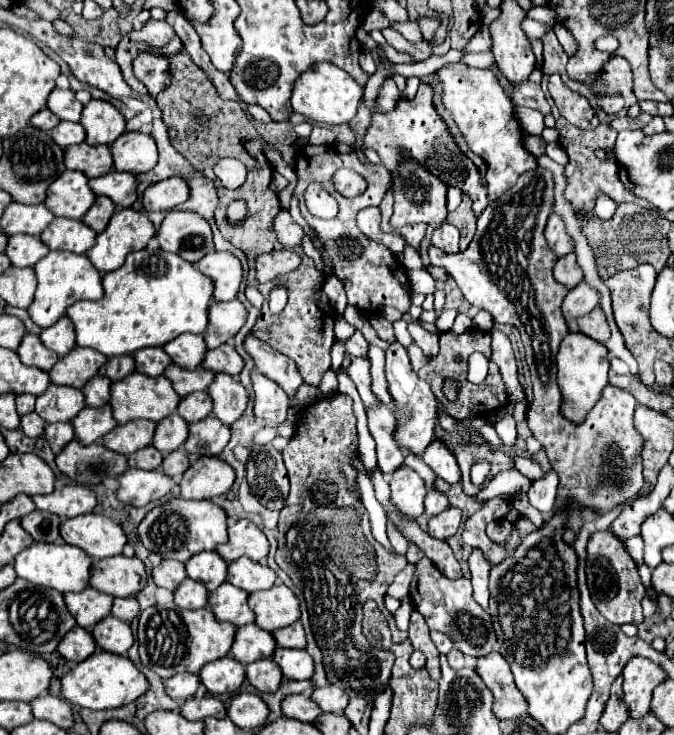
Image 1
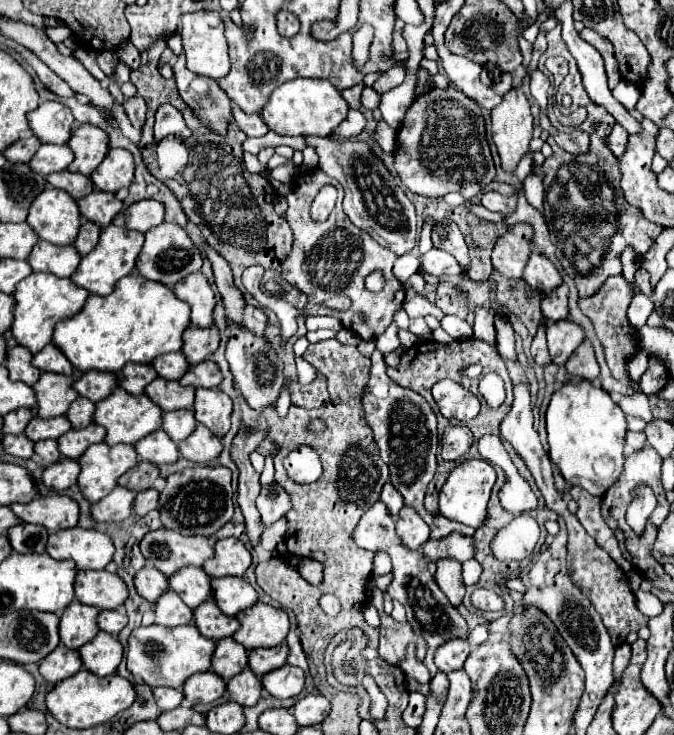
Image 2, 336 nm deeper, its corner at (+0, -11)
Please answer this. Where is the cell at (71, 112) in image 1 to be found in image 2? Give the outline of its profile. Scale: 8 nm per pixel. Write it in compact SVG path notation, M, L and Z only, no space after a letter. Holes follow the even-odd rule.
M44 101L28 113L28 123L42 143L64 145L72 135L74 117L70 107L66 107L64 103Z

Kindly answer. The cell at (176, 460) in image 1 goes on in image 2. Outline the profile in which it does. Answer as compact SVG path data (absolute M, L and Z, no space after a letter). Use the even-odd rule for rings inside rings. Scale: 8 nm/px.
M146 489L146 491L142 491L136 497L136 501L134 501L134 511L138 515L146 515L148 511L156 509L158 507L158 495L160 495L158 489Z

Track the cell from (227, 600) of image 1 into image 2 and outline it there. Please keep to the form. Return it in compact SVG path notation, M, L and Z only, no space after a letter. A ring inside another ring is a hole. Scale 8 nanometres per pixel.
M212 599L194 609L194 623L206 639L216 639L216 641L232 637L234 631L238 631L238 619L224 615Z

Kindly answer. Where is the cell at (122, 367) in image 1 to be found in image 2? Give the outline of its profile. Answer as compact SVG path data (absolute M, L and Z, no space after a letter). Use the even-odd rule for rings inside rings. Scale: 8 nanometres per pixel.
M88 371L74 383L74 389L82 397L94 403L106 399L116 387L118 387L118 377L108 371Z

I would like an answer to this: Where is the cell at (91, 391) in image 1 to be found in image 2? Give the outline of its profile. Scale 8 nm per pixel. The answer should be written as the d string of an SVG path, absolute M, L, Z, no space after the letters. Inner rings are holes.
M78 397L78 399L70 405L66 417L70 419L70 423L72 423L74 429L80 429L80 427L88 427L88 425L92 423L92 415L94 415L94 411L96 411L94 403L90 403L88 399Z

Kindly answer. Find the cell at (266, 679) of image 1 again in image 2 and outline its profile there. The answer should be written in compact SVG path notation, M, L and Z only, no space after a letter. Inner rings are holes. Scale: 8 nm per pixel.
M248 667L238 673L236 677L232 677L228 681L228 693L230 699L236 701L242 707L252 707L258 703L260 693L262 693L262 681L258 675L254 675Z

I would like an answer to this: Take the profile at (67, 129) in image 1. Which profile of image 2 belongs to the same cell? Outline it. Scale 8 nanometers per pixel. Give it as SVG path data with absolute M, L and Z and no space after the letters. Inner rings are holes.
M42 145L38 149L38 153L32 157L32 161L28 163L30 169L34 173L40 175L50 175L54 171L64 171L68 169L68 165L74 161L74 153L70 153L68 145Z

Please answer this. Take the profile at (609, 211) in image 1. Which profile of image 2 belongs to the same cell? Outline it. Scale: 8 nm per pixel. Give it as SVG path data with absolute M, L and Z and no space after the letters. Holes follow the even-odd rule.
M626 247L626 251L622 253L622 275L632 283L632 275L634 271L640 267L640 255L634 255L634 249L632 247Z

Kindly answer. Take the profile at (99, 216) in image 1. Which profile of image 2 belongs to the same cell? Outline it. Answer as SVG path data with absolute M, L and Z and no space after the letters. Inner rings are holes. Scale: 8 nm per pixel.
M86 219L86 221L82 221L80 235L78 235L74 247L78 249L80 255L86 255L86 253L90 253L90 251L96 247L98 239L100 239L100 227L98 227L96 223L90 223L90 221Z

